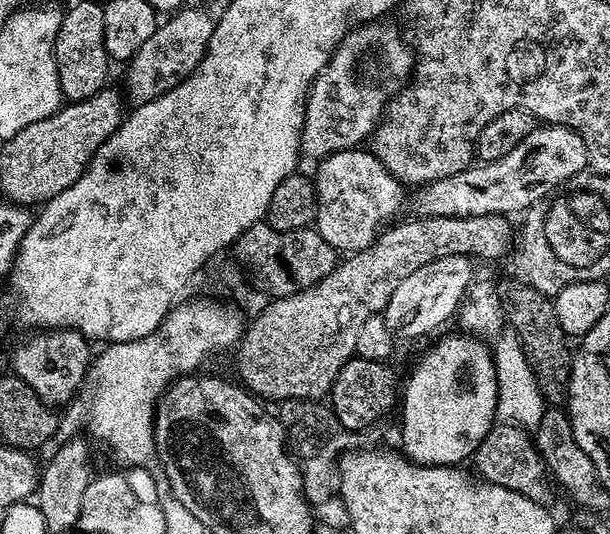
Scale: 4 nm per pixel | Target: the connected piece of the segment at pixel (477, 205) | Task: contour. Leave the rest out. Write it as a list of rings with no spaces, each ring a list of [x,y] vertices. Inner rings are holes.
[[[543,124],[534,127],[527,138],[520,141],[514,150],[505,154],[503,158],[489,164],[475,164],[464,168],[459,174],[451,174],[447,178],[432,180],[429,184],[420,185],[413,196],[414,217],[419,216],[486,216],[497,215],[512,216],[511,214],[528,211],[537,201],[548,199],[566,181],[578,176],[586,169],[586,143],[576,129],[565,125]]]

